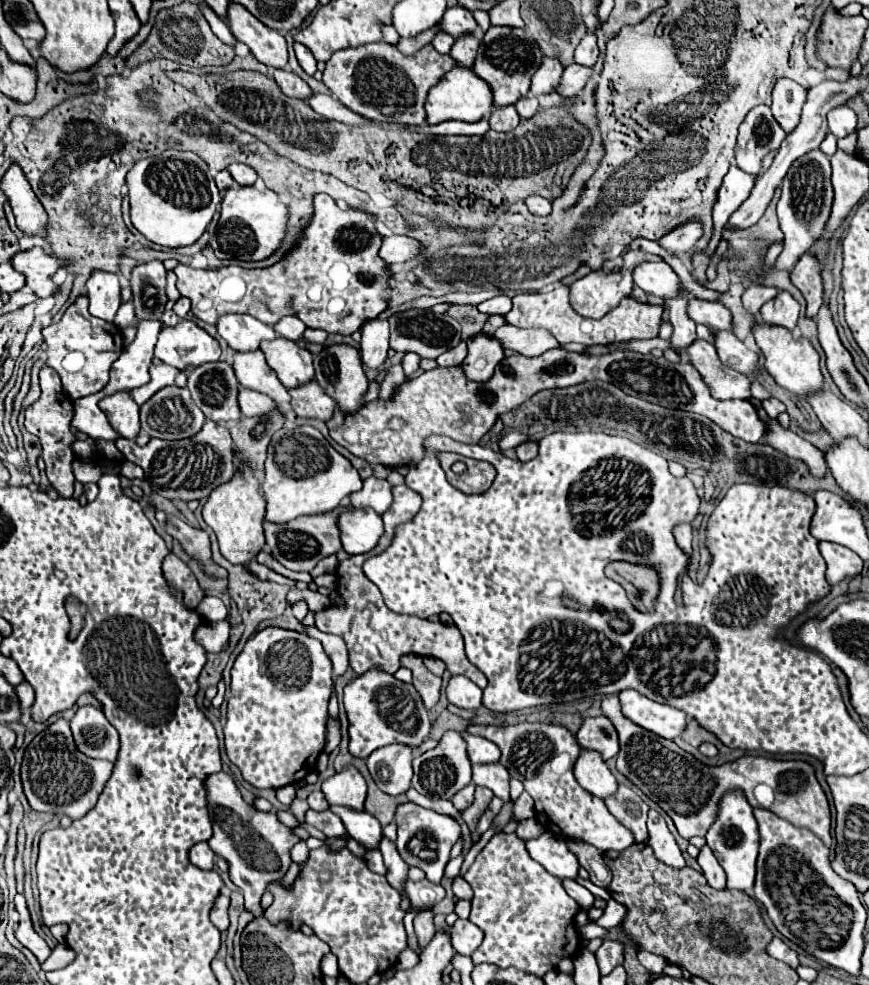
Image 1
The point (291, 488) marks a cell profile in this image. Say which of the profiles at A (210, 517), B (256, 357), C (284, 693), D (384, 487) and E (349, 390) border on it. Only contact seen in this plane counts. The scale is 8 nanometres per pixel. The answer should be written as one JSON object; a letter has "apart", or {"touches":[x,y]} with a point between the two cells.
{"A":{"touches":[264,501]},"B":"apart","C":"apart","D":{"touches":[358,490]},"E":"apart"}

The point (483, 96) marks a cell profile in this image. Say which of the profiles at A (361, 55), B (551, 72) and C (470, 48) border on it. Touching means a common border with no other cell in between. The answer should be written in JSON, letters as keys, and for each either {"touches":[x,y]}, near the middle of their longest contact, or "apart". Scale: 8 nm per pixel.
{"A":{"touches":[430,88]},"B":"apart","C":{"touches":[463,65]}}

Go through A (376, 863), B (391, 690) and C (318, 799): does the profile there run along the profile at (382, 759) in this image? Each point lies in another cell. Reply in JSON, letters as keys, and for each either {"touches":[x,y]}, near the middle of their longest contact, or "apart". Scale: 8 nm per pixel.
{"A":"apart","B":{"touches":[390,744]},"C":"apart"}

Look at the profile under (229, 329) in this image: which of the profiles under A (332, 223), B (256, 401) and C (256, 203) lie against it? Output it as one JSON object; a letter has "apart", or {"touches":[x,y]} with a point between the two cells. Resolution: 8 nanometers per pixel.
{"A":{"touches":[244,313]},"B":"apart","C":"apart"}

